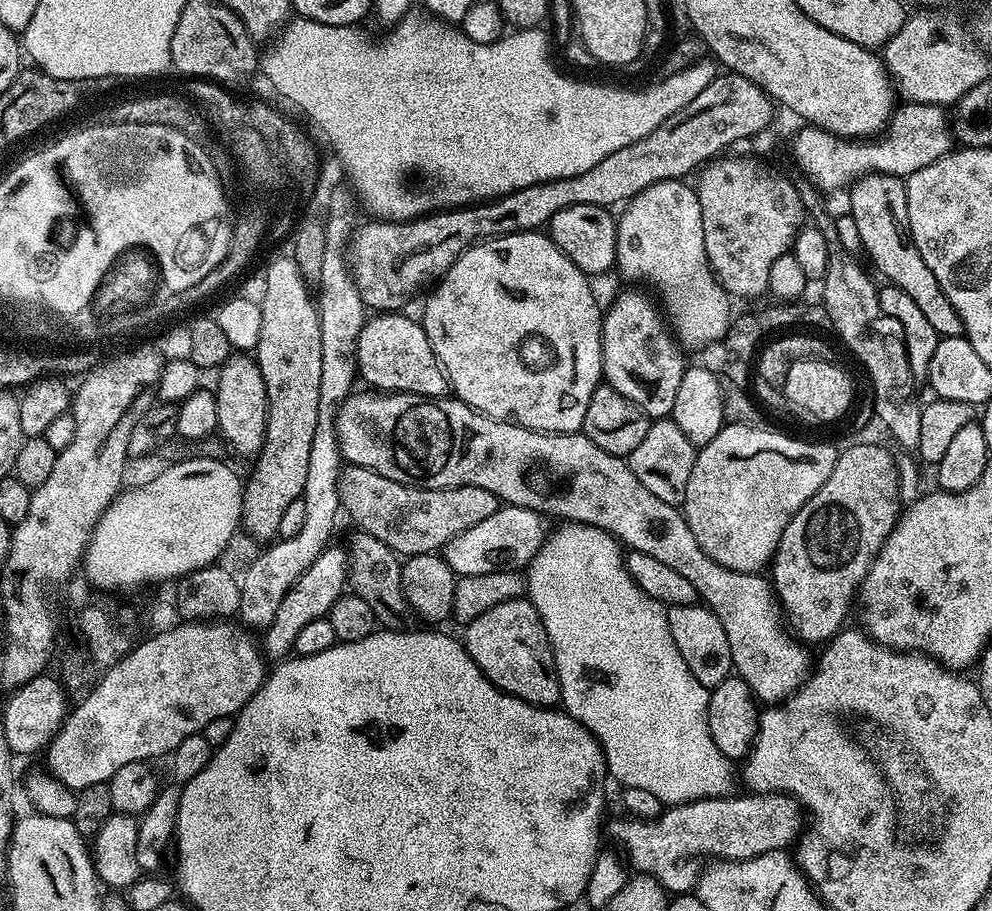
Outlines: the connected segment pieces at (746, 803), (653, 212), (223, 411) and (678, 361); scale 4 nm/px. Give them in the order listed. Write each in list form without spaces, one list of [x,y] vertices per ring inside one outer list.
[[[787,792],[736,795],[692,800],[688,804],[669,807],[656,820],[633,819],[628,822],[632,824],[626,825],[620,832],[620,840],[624,843],[622,852],[627,863],[637,873],[654,877],[665,892],[688,894],[693,891],[698,879],[695,871],[688,872],[691,856],[749,860],[767,852],[779,852],[797,843],[805,827],[806,816],[795,796]]]
[[[663,180],[627,201],[622,211],[616,221],[615,271],[640,284],[656,284],[663,315],[685,349],[723,341],[734,317],[733,301],[708,261],[695,187],[684,180]]]
[[[232,354],[220,365],[215,376],[214,391],[218,406],[216,427],[219,435],[226,442],[228,439],[229,444],[240,452],[259,453],[264,444],[264,431],[268,421],[266,382],[262,378],[262,370],[251,355]]]
[[[620,296],[606,308],[600,330],[600,345],[604,359],[602,376],[611,388],[622,394],[622,398],[634,402],[634,406],[641,408],[650,418],[668,418],[672,414],[674,398],[678,395],[678,382],[682,382],[686,361],[680,357],[681,349],[673,333],[666,327],[657,305],[653,304],[644,296]]]

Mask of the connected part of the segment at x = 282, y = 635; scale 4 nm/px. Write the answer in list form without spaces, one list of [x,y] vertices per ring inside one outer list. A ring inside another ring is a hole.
[[[336,546],[325,548],[324,553],[306,570],[306,574],[302,574],[302,578],[298,578],[298,582],[294,582],[294,586],[288,591],[286,598],[282,598],[282,603],[278,605],[278,610],[274,614],[274,622],[270,622],[270,626],[263,629],[263,659],[268,662],[279,662],[285,659],[292,652],[294,637],[309,622],[327,616],[330,606],[334,606],[338,597],[345,595],[347,578],[345,553],[341,549],[339,552]]]

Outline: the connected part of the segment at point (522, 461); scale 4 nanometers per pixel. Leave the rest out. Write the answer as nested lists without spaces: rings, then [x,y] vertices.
[[[357,391],[355,394],[345,397],[340,407],[336,409],[336,442],[340,447],[341,457],[348,464],[372,468],[378,474],[382,474],[382,478],[390,478],[394,482],[407,481],[407,483],[416,485],[417,488],[460,488],[464,484],[478,486],[482,490],[490,490],[490,494],[497,496],[505,505],[522,506],[541,514],[549,512],[552,516],[561,516],[559,519],[564,522],[589,524],[595,528],[601,528],[602,531],[609,532],[611,536],[615,536],[625,549],[641,552],[642,554],[650,554],[650,558],[654,558],[658,562],[666,562],[666,566],[670,566],[673,570],[678,570],[678,574],[682,574],[682,578],[686,578],[686,582],[690,582],[690,586],[694,586],[696,595],[702,601],[704,607],[716,615],[718,622],[722,622],[722,630],[726,630],[726,639],[730,642],[730,658],[732,659],[735,675],[747,682],[748,689],[752,691],[757,701],[763,702],[768,706],[775,706],[795,695],[803,687],[804,681],[808,679],[813,671],[814,656],[812,658],[811,654],[803,648],[805,645],[791,631],[788,633],[784,629],[786,616],[782,611],[782,605],[776,595],[775,588],[772,586],[771,579],[767,575],[755,572],[731,572],[729,568],[714,562],[698,546],[698,542],[686,522],[683,511],[677,505],[670,502],[662,502],[662,498],[650,494],[650,490],[646,490],[646,486],[642,486],[642,482],[638,482],[638,478],[634,478],[634,470],[630,470],[625,457],[606,454],[606,450],[602,450],[602,446],[594,446],[594,442],[590,442],[590,438],[580,432],[536,432],[533,428],[523,428],[521,424],[513,424],[507,420],[495,420],[489,416],[483,416],[476,409],[468,407],[468,405],[455,398],[433,398],[430,396],[419,396],[413,392],[364,391],[368,392],[358,393],[359,391]]]

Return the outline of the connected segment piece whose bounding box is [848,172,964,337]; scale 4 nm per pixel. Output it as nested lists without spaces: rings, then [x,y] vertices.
[[[885,172],[867,174],[853,179],[850,184],[852,193],[848,196],[850,215],[854,218],[854,226],[858,226],[858,238],[863,255],[872,259],[872,264],[885,276],[891,287],[902,290],[918,306],[918,311],[934,326],[937,337],[962,336],[964,327],[950,306],[950,298],[938,286],[938,278],[930,274],[930,266],[922,262],[922,254],[918,254],[918,246],[914,246],[910,234],[910,218],[908,217],[908,186],[901,177],[891,176]]]

